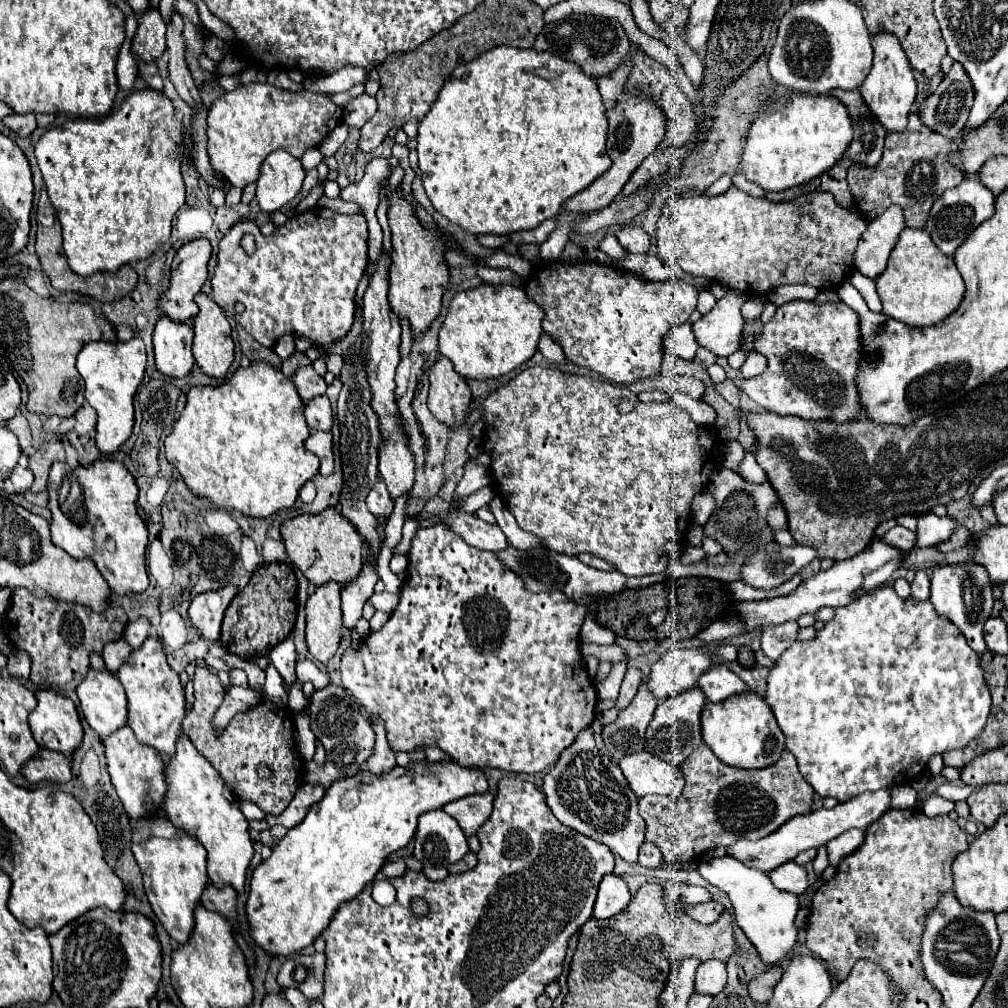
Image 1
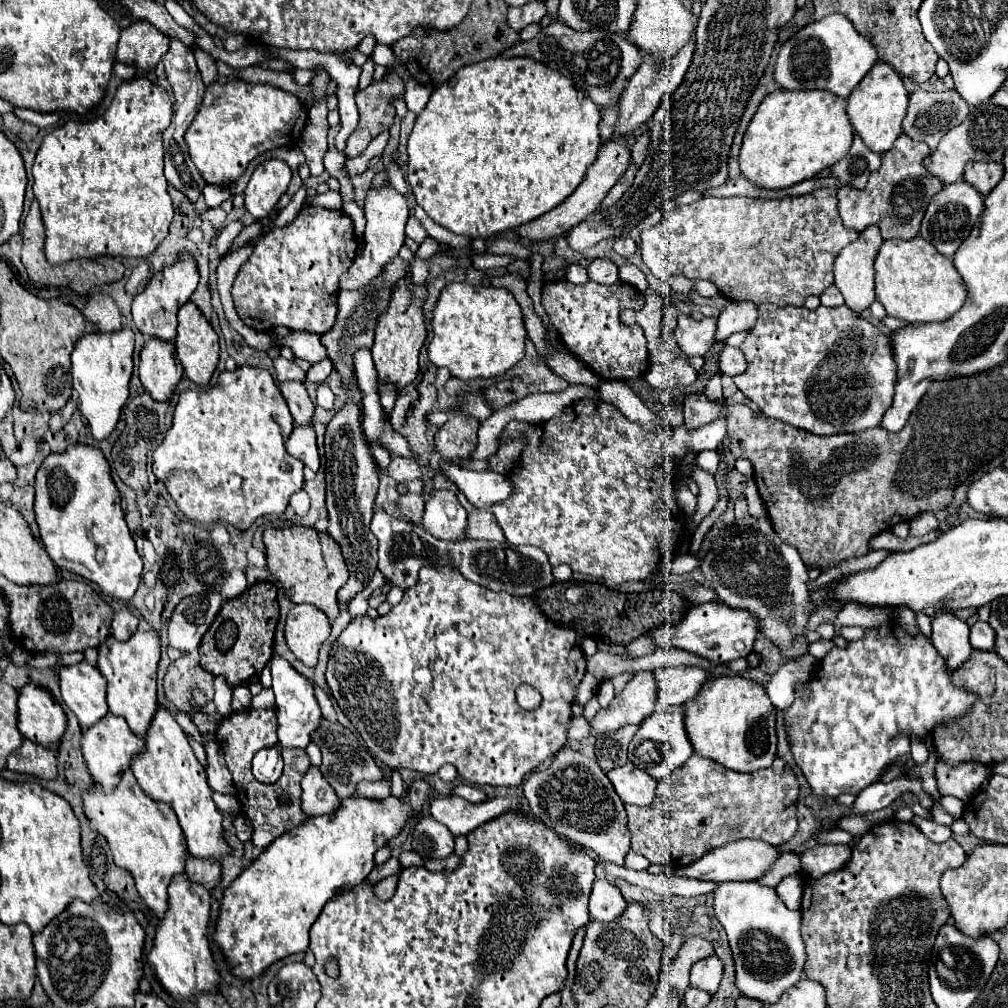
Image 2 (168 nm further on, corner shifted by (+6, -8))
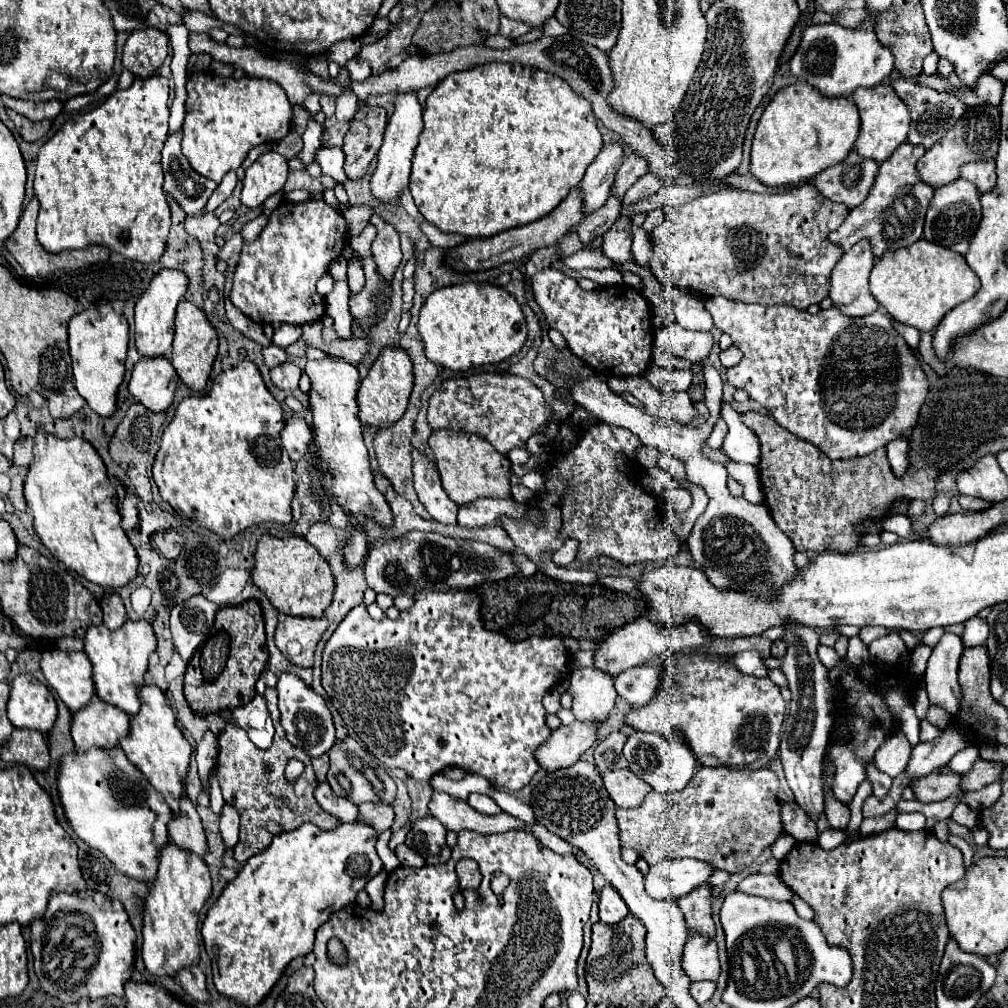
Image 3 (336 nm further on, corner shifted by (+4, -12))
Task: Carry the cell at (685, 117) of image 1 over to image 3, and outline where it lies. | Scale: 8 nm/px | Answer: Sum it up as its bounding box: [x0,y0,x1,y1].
[611,154,649,200]

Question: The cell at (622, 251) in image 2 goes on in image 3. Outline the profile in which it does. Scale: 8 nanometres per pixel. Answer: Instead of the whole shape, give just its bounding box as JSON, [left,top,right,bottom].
[601,230,635,264]

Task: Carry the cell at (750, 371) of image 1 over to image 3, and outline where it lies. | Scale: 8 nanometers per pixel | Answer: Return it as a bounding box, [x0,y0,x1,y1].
[721,346,741,368]

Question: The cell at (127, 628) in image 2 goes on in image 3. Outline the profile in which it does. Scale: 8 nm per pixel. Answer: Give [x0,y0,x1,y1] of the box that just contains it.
[99,594,127,630]

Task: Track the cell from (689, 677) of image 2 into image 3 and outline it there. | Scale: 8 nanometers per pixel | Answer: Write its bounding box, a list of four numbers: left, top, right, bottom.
[613,664,661,708]

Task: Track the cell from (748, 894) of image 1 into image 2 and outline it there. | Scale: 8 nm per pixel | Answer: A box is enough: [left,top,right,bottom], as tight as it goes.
[715,880,805,1004]

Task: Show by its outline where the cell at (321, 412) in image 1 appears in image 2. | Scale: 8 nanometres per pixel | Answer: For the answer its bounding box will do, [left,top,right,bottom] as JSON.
[279,382,315,426]

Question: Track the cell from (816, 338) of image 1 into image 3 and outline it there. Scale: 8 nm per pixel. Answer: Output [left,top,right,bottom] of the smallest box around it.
[705,296,929,460]

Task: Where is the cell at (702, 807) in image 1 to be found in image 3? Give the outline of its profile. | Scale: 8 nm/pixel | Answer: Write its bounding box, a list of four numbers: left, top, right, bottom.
[617,766,783,874]

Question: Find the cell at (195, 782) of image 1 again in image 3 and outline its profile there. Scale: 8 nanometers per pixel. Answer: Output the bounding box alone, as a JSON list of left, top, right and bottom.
[121,684,193,812]

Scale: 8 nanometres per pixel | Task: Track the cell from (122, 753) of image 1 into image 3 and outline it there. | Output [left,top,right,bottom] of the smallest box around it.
[71,698,129,750]

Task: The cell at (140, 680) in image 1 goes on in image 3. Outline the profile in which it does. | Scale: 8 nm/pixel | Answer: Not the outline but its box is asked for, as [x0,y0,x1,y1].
[83,620,157,714]

